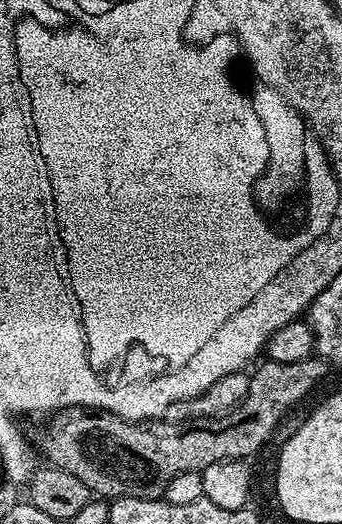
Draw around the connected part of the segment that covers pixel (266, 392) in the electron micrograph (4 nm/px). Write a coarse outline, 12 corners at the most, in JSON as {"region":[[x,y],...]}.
{"region":[[262,360],[204,423],[72,405],[41,437],[98,498],[252,458],[326,362]]}

